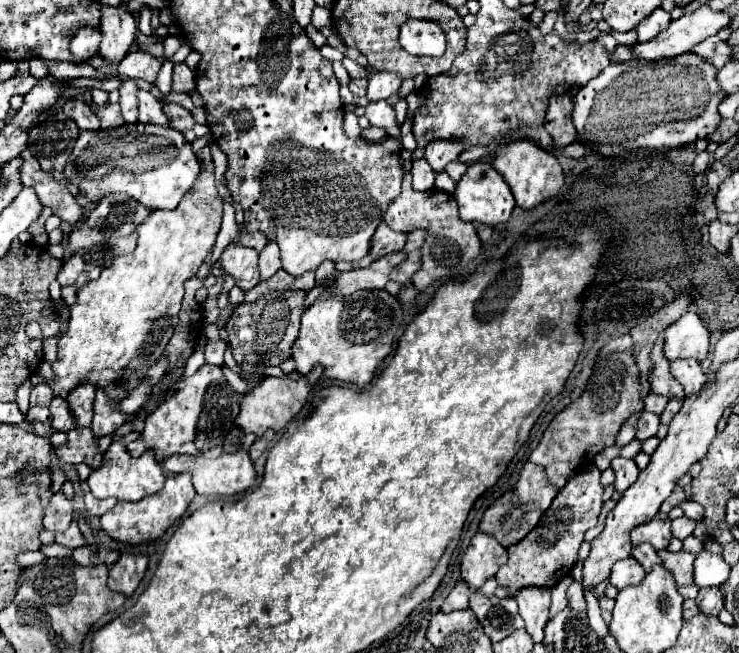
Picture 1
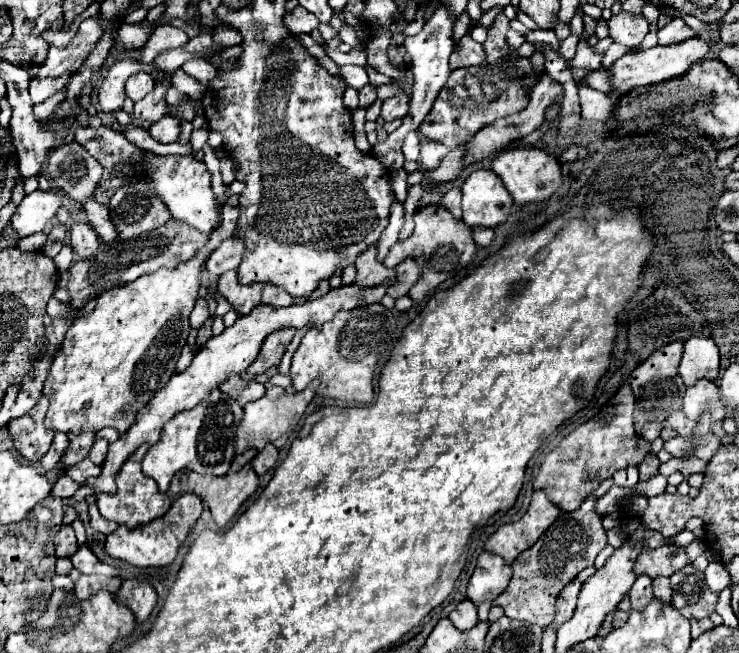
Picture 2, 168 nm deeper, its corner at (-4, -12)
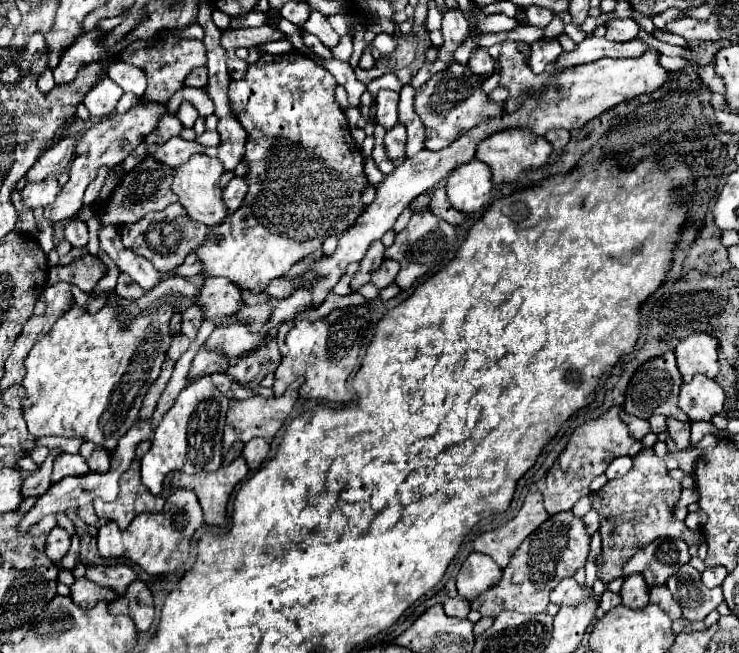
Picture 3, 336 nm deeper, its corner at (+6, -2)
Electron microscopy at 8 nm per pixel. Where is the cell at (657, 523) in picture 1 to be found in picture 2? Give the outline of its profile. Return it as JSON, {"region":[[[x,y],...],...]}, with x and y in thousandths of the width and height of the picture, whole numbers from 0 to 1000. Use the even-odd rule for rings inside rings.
{"region":[[[899,833],[885,842],[869,842],[863,848],[863,858],[858,864],[858,879],[861,882],[909,882],[909,876],[917,876],[931,864],[928,845],[923,836],[912,833]]]}

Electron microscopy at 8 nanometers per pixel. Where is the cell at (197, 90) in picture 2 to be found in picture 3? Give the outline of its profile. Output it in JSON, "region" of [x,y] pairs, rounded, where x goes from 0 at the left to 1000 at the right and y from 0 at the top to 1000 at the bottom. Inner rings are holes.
{"region":[[[263,104],[254,119],[249,123],[252,132],[260,132],[260,135],[276,135],[279,132],[279,104]]]}

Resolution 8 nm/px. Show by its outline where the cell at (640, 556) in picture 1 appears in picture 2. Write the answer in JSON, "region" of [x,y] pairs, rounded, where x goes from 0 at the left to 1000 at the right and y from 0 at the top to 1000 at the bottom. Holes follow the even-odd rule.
{"region":[[[890,882],[890,885],[882,891],[882,897],[885,897],[885,913],[888,913],[893,922],[909,925],[909,904],[907,904],[907,888],[904,888],[904,885]]]}

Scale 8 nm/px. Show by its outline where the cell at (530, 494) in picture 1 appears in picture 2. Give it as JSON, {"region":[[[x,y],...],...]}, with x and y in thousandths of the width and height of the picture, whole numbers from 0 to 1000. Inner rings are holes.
{"region":[[[733,750],[720,757],[720,772],[714,784],[698,799],[677,806],[660,827],[655,842],[674,848],[685,864],[693,864],[698,851],[704,851],[714,836],[720,836],[731,818],[742,812],[742,806],[755,793],[758,781],[739,763]]]}

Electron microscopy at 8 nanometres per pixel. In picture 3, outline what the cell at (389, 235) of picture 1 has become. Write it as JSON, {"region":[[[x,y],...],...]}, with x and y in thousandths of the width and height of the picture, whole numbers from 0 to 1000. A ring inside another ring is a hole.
{"region":[[[479,401],[479,404],[474,404],[471,407],[471,413],[465,417],[465,423],[457,429],[457,435],[452,438],[452,450],[460,450],[460,453],[468,453],[468,450],[474,450],[474,429],[476,429],[476,423],[484,417],[484,401]]]}

